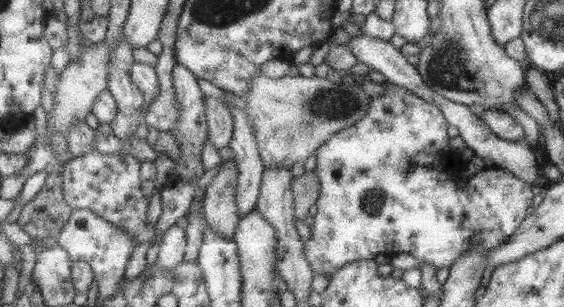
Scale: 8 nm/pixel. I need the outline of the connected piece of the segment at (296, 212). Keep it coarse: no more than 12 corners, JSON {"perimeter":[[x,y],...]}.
{"perimeter":[[314,171],[292,178],[293,216],[303,221],[315,204],[320,181]]}

